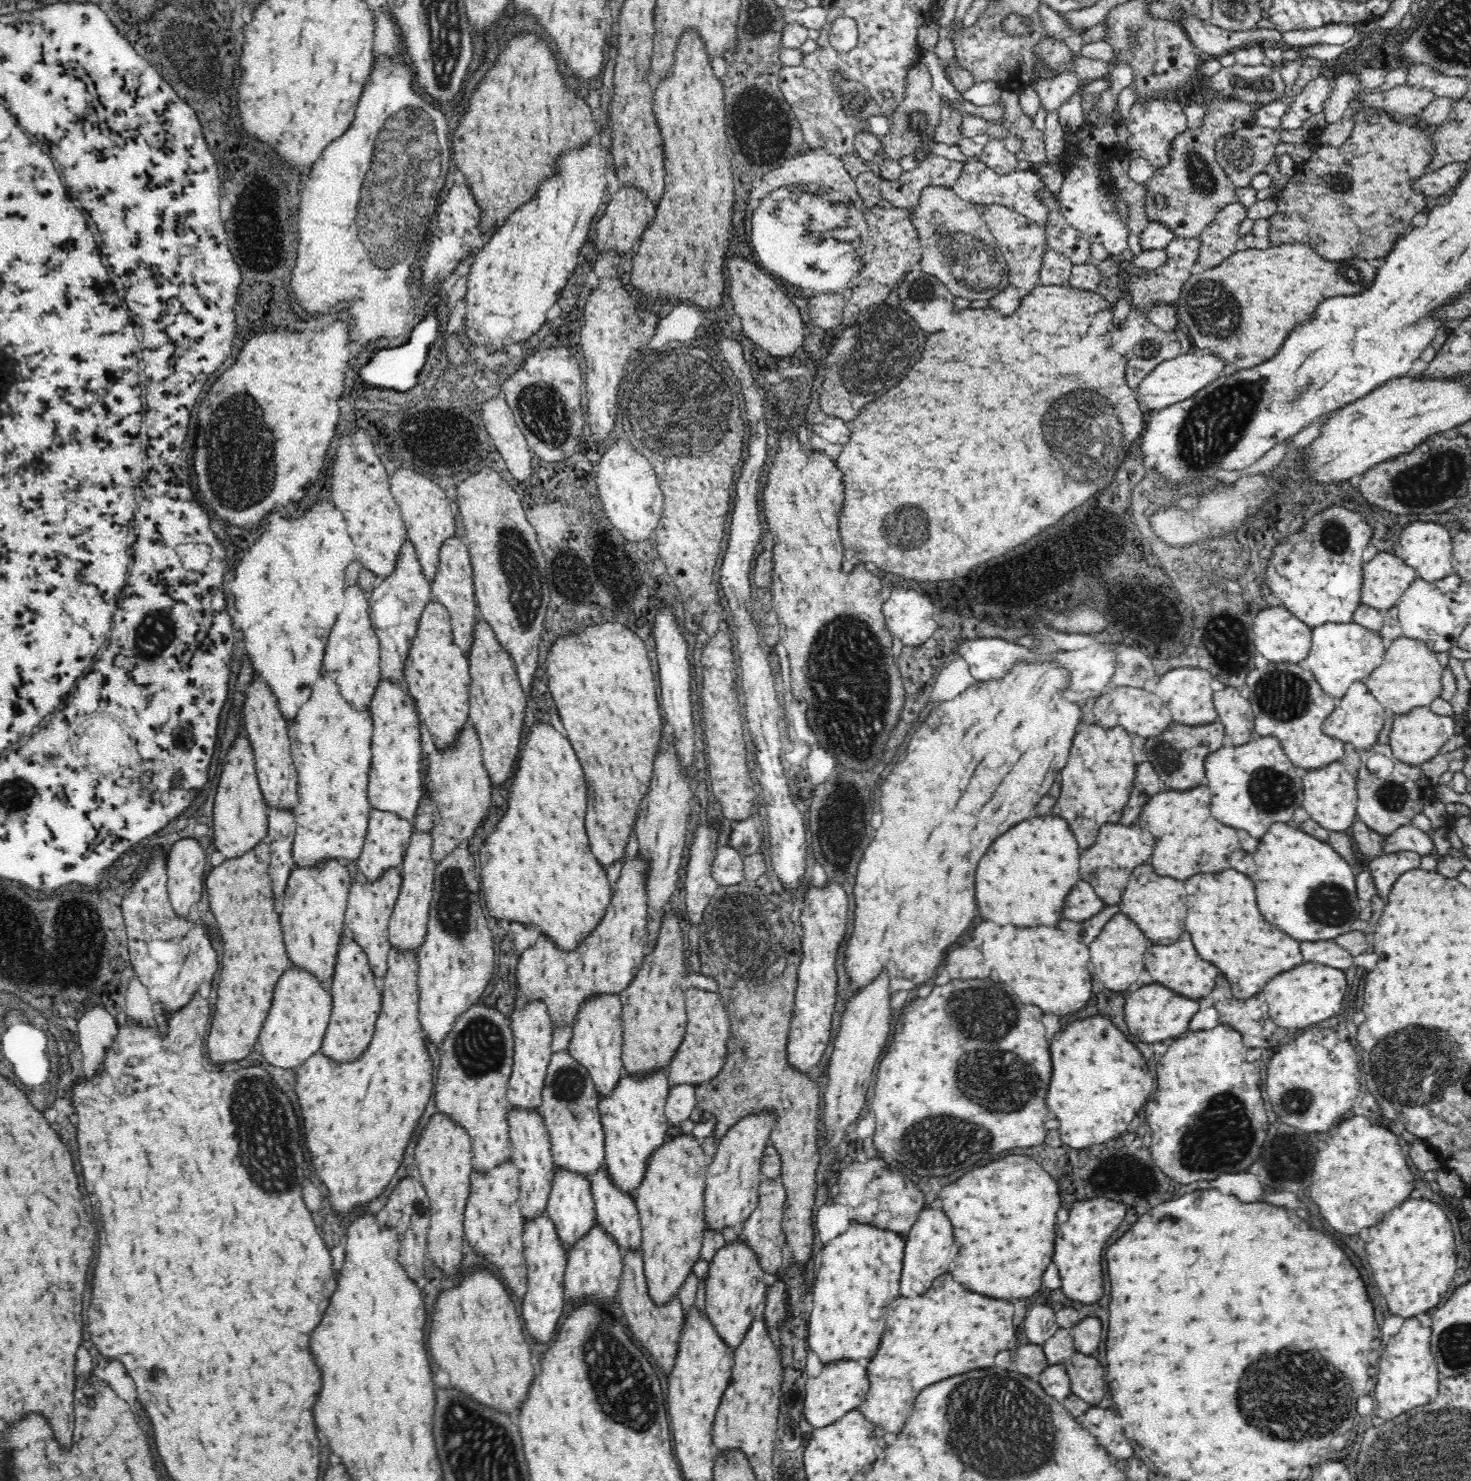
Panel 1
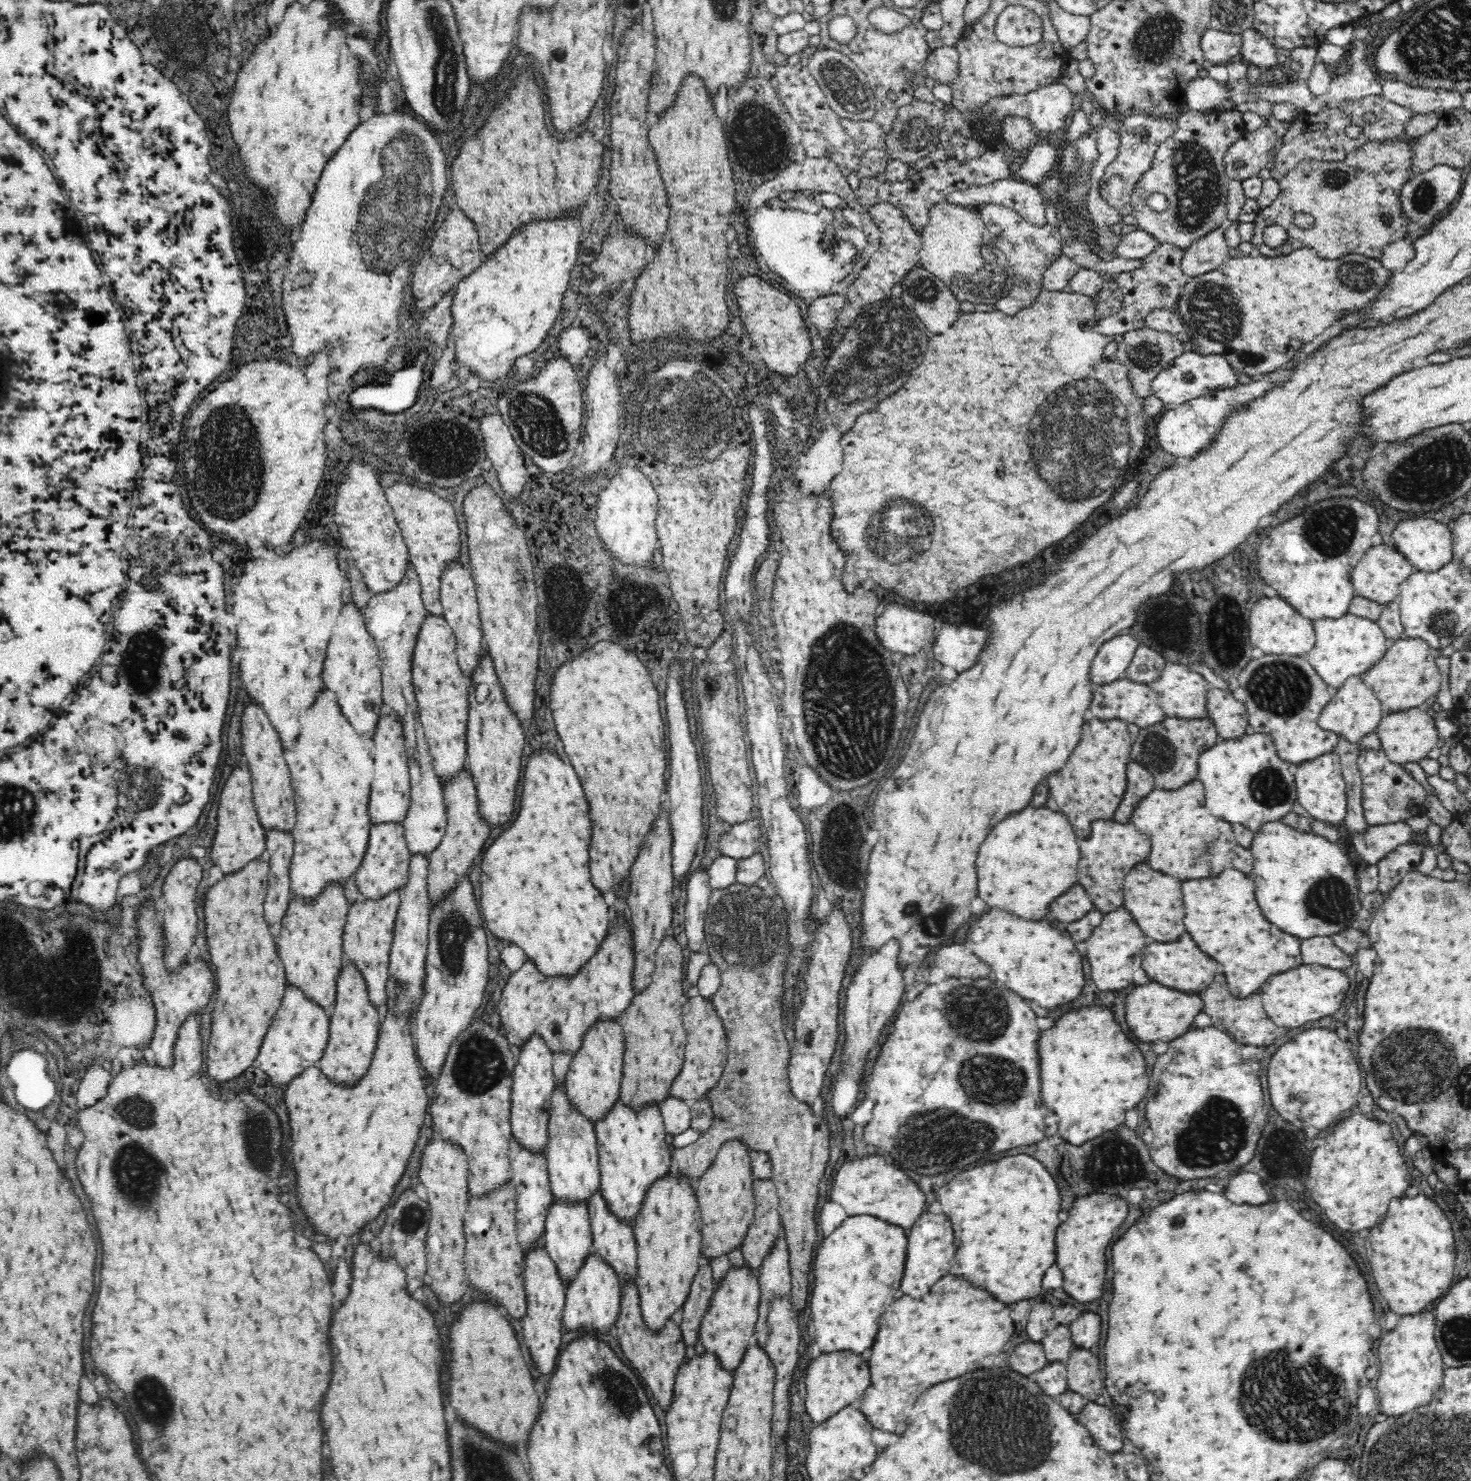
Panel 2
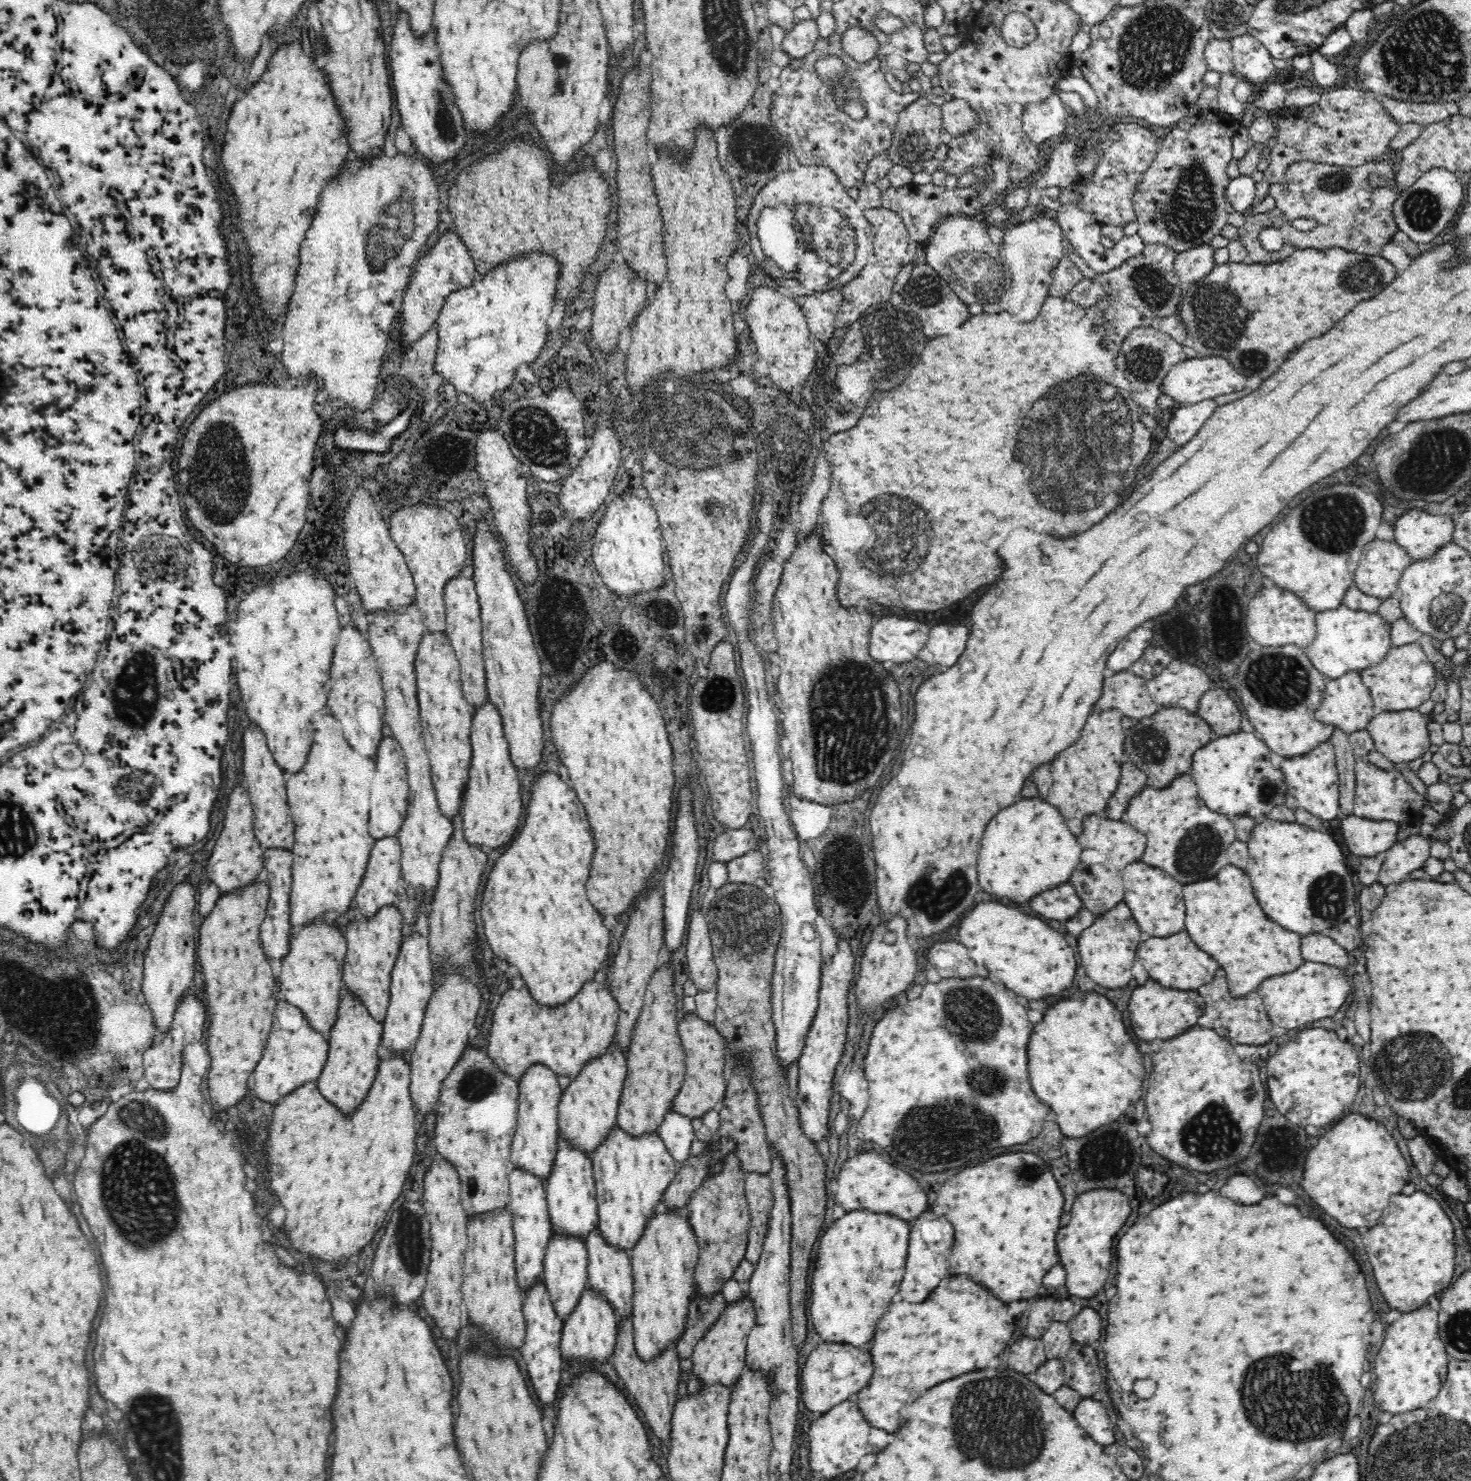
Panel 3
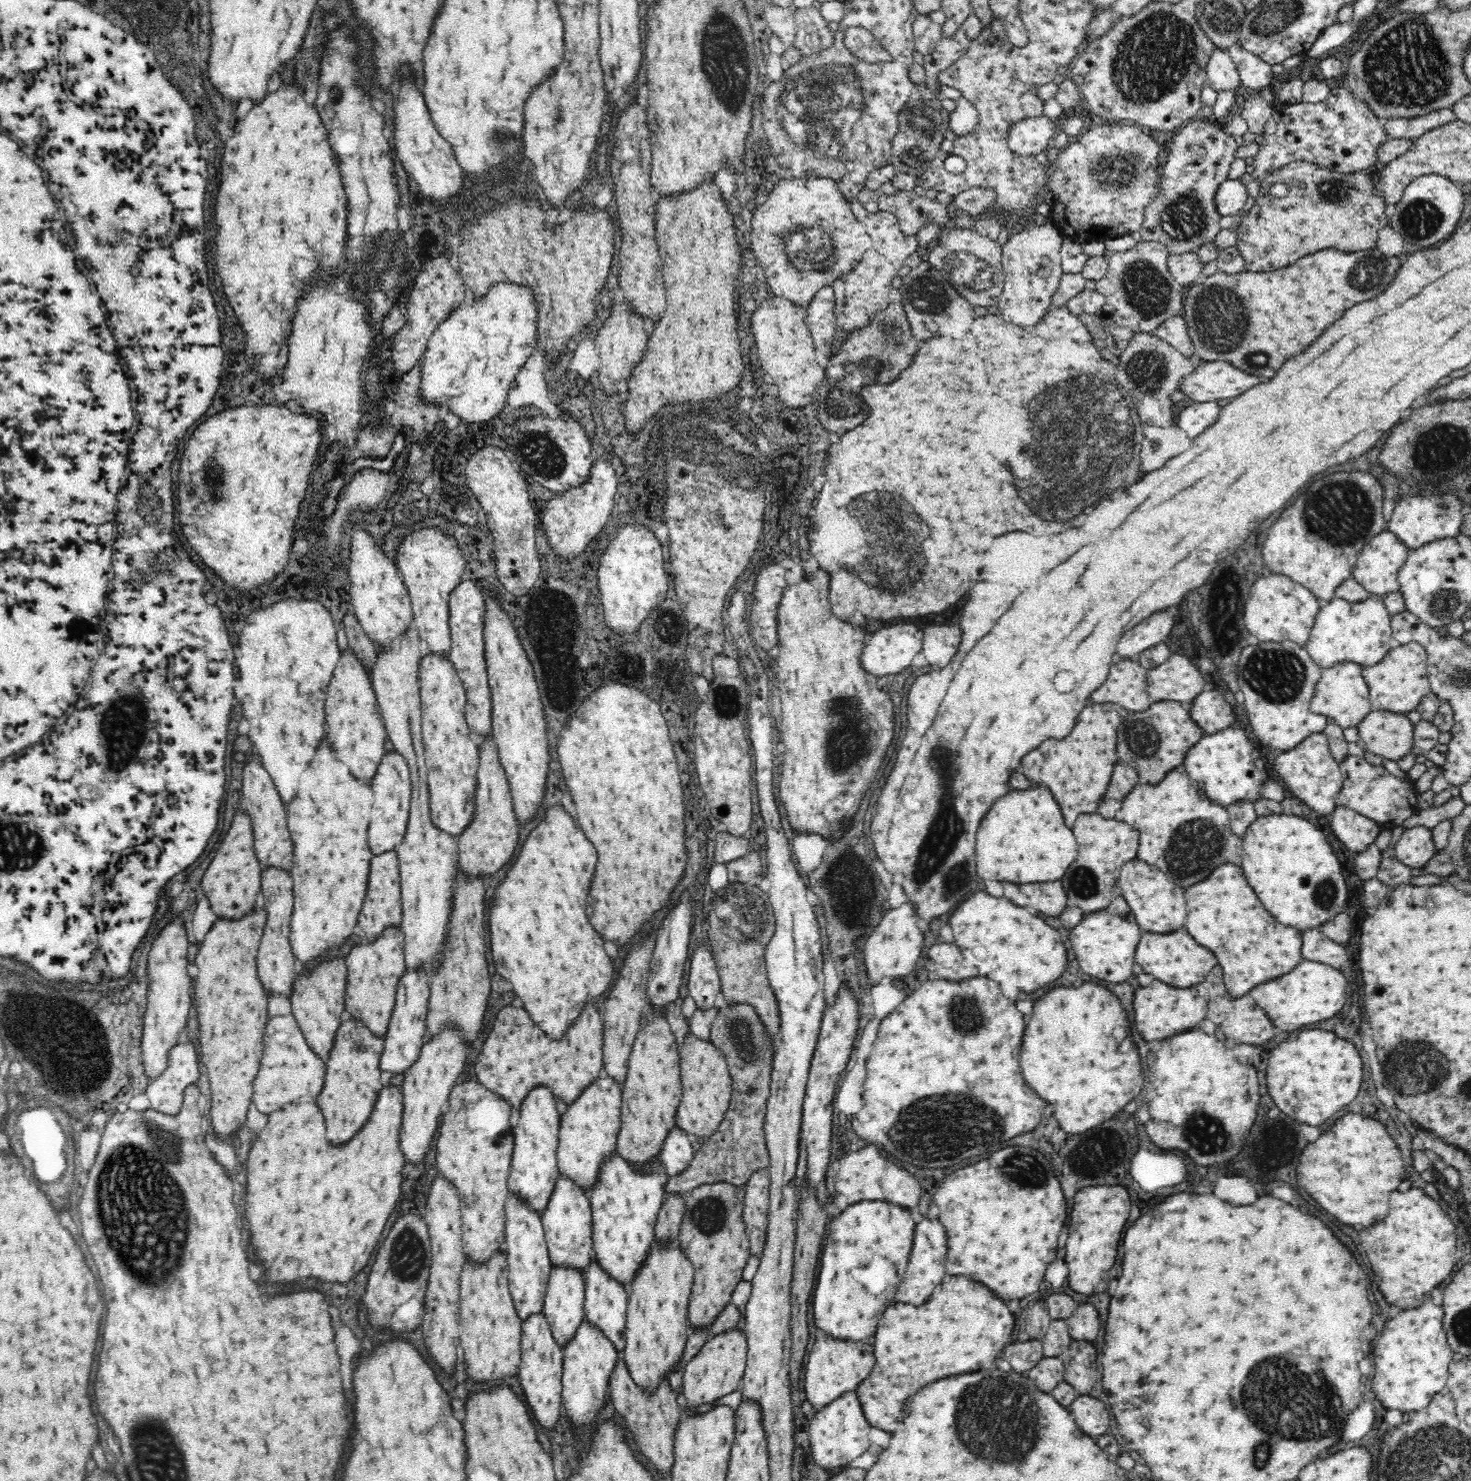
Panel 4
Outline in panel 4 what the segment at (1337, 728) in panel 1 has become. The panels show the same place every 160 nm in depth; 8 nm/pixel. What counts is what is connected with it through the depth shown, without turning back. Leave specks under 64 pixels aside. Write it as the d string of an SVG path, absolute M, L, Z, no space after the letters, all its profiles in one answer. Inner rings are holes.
M1354 663L1324 668L1321 672L1320 682L1316 684L1316 694L1312 698L1311 711L1325 716L1343 729L1359 727L1360 722L1372 711L1369 688L1361 670L1362 667Z

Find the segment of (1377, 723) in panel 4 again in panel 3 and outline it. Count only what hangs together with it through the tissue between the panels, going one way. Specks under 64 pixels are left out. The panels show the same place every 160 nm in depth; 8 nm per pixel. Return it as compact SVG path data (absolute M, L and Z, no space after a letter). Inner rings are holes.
M1416 708L1375 714L1366 730L1374 742L1374 749L1393 764L1408 763L1421 758L1425 752L1430 750L1430 746L1432 746L1429 733L1430 729L1428 729L1428 716L1424 716Z

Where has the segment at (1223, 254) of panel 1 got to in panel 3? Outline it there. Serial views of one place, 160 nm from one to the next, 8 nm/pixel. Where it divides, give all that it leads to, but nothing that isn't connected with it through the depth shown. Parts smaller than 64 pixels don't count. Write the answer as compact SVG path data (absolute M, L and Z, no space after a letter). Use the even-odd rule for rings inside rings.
M1206 243L1179 252L1173 265L1174 272L1183 285L1202 280L1216 266L1214 246Z

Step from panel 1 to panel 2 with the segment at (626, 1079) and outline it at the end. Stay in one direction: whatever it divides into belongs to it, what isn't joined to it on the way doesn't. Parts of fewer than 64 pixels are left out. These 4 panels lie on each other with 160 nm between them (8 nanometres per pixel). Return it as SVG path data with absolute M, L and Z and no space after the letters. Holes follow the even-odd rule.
M619 1099L595 1122L595 1129L602 1195L620 1219L633 1222L646 1189L653 1180L674 1167L670 1137L662 1118L661 1105L653 1101L636 1108Z

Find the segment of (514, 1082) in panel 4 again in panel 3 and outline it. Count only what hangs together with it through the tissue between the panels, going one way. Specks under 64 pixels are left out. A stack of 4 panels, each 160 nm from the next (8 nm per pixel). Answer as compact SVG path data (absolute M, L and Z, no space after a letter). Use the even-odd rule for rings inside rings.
M596 976L585 981L576 996L556 1005L540 1003L528 986L503 993L494 1008L486 1048L495 1063L518 1080L526 1067L536 1061L546 1063L557 1076L572 1078L584 1063L608 1048L619 1028L619 1000L610 981L596 980Z

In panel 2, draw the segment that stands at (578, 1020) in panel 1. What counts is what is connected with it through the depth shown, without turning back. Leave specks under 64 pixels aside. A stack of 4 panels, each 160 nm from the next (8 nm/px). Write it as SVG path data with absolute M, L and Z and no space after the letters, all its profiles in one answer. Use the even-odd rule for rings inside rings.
M616 1017L596 1020L584 1033L582 1044L572 1054L572 1062L566 1074L567 1089L573 1103L588 1119L595 1122L619 1100L623 1077L624 1037Z

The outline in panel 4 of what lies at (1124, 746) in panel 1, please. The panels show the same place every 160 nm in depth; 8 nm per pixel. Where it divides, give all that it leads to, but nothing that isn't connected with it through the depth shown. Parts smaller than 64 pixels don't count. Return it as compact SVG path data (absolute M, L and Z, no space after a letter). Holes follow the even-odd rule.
M1092 703L1084 708L1083 712L1076 722L1076 730L1072 730L1074 736L1042 744L1042 748L1028 754L1022 764L1022 774L1026 774L1032 782L1048 788L1054 794L1056 802L1062 808L1068 828L1072 828L1080 814L1096 812L1100 800L1106 796L1116 768L1116 762L1112 760L1118 758L1116 734L1123 720L1120 707L1112 703Z

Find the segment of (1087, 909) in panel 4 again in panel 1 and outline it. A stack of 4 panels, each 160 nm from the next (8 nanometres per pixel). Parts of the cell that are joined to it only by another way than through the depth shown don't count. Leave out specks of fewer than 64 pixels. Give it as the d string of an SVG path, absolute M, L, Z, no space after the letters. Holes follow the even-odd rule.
M1104 824L1100 828L1096 844L1088 850L1082 852L1080 858L1080 876L1090 882L1096 890L1096 894L1106 902L1106 904L1118 904L1120 896L1124 894L1124 888L1128 886L1130 874L1134 872L1136 866L1148 862L1152 858L1156 840L1150 832L1142 828L1126 828L1120 824Z

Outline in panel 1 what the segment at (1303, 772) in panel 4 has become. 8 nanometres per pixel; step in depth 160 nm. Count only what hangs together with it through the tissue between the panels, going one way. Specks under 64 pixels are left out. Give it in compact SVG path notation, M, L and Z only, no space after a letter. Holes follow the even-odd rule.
M1341 762L1333 763L1318 771L1308 771L1303 776L1304 800L1302 806L1309 818L1322 828L1334 832L1346 832L1352 828L1357 816L1357 777L1348 772Z

